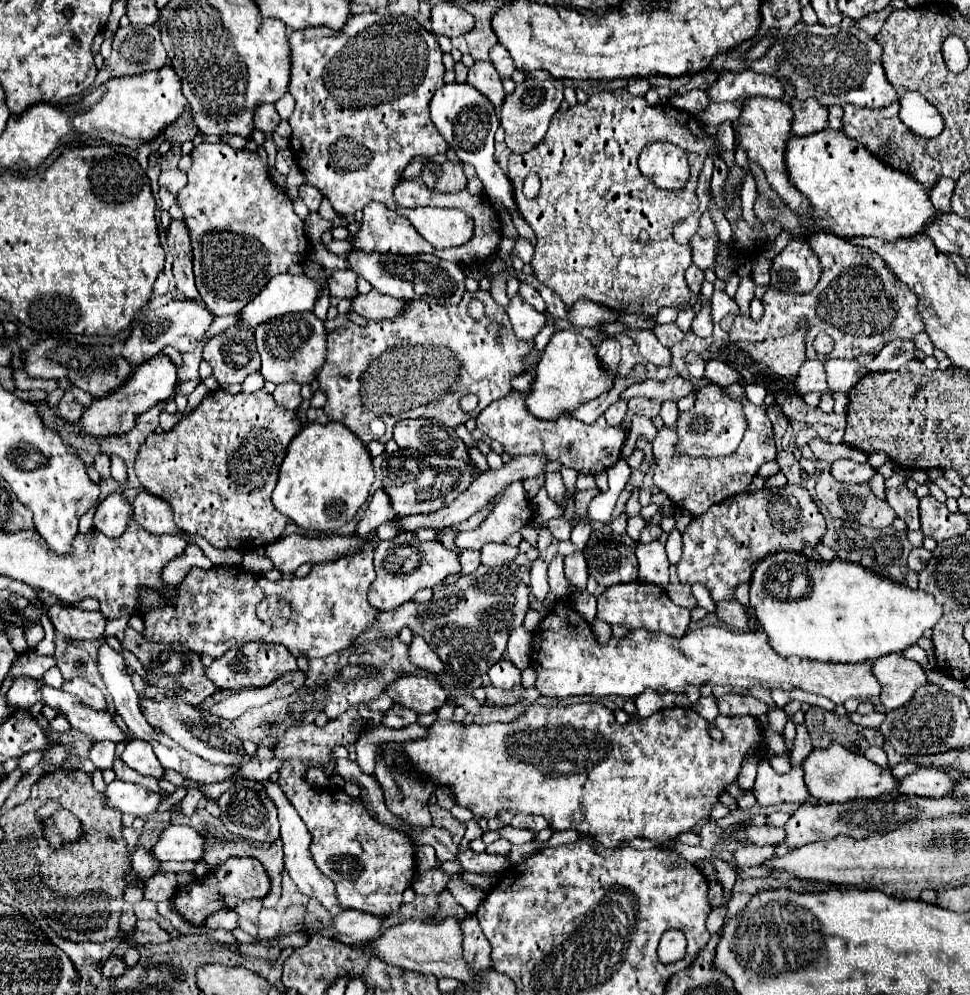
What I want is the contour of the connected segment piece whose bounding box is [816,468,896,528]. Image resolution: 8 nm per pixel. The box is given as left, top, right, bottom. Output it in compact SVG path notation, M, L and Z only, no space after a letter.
M830 468L820 472L816 494L828 512L842 520L860 522L870 528L886 528L896 518L894 510L884 500L878 500L868 484L838 482L832 478Z

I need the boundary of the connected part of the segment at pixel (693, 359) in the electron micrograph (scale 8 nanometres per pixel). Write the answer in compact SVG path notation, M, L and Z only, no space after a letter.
M688 354L686 356L686 368L694 378L704 378L704 370L706 370L706 360L700 358L698 354Z

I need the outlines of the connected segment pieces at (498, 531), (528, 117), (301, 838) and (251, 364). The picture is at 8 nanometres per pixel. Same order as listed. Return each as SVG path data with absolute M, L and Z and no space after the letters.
M518 480L504 490L504 494L494 502L488 518L478 528L456 534L456 546L482 550L482 546L488 542L502 544L524 524L532 522L532 518L534 518L534 510L530 506L522 482Z
M526 76L526 80L516 84L516 90L506 96L504 104L500 106L500 124L506 130L506 144L514 154L524 154L532 150L546 136L550 120L558 110L560 102L564 100L562 92L564 92L564 84L554 76L542 80Z
M260 780L258 784L266 790L268 798L276 804L276 808L278 808L278 812L280 812L280 820L284 822L284 826L280 828L280 832L282 832L282 844L284 844L284 866L286 866L286 872L290 874L290 878L294 880L294 884L298 886L298 890L300 890L302 894L306 894L308 898L318 898L320 904L322 904L326 910L330 910L332 914L338 914L338 912L340 912L340 906L338 906L338 902L336 902L334 884L332 884L330 878L326 878L326 876L318 870L318 866L314 864L314 858L312 858L312 854L310 854L310 840L312 840L312 836L310 836L306 824L302 822L302 818L298 816L298 812L294 810L294 806L288 802L286 794L280 790L278 784L274 784L274 782L270 782L270 780Z
M232 326L218 336L210 338L204 346L204 360L212 366L214 378L218 384L242 384L244 378L252 372L260 370L260 354L254 344L254 330L248 330L244 326Z

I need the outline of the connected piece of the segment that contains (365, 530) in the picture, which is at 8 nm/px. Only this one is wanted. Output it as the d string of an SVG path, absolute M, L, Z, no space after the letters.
M376 490L368 508L364 510L358 526L356 526L356 536L360 538L366 538L370 532L374 532L380 524L392 520L394 514L392 514L392 506L388 502L388 496L384 494L384 490Z

